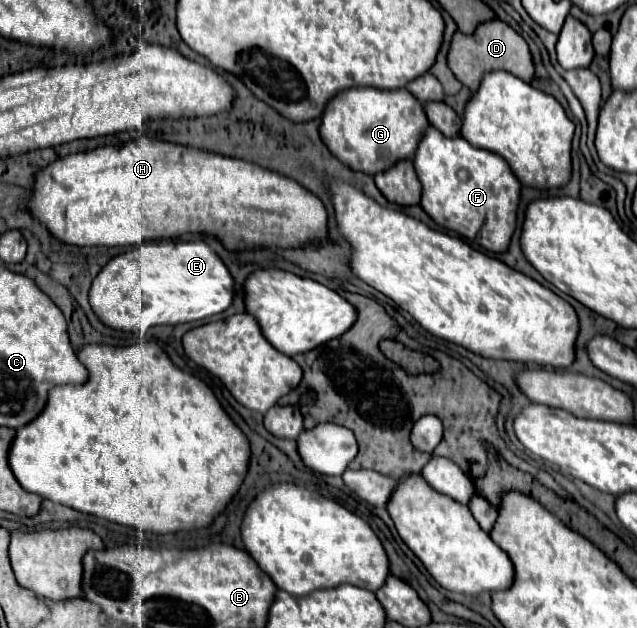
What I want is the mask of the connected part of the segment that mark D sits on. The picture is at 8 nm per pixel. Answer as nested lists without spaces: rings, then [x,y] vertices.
[[[498,18],[478,24],[478,30],[474,30],[474,34],[470,36],[456,30],[450,42],[450,50],[448,50],[448,66],[454,72],[454,76],[470,90],[476,90],[482,74],[490,70],[506,70],[526,82],[530,82],[534,74],[532,56],[530,56],[526,40]]]

